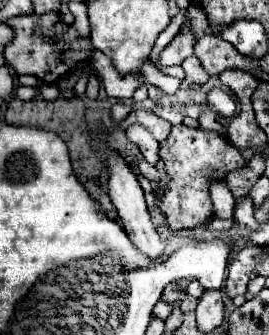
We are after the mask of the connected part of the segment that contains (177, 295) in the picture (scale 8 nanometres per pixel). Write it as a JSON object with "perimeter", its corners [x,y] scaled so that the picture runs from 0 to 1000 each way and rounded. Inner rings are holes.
{"perimeter":[[[628,845],[613,863],[606,863],[606,893],[621,899],[621,904],[665,904],[673,893],[680,893],[680,869],[665,863],[665,851],[658,845]]]}

